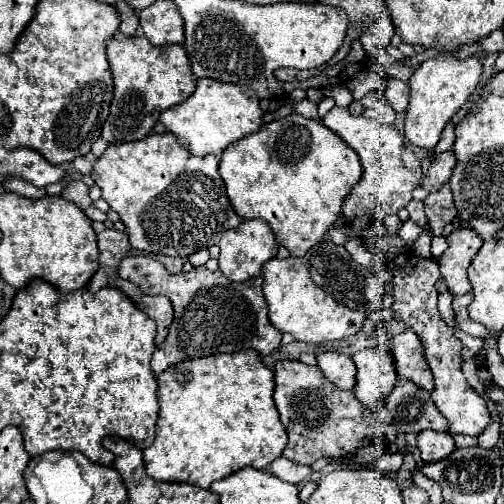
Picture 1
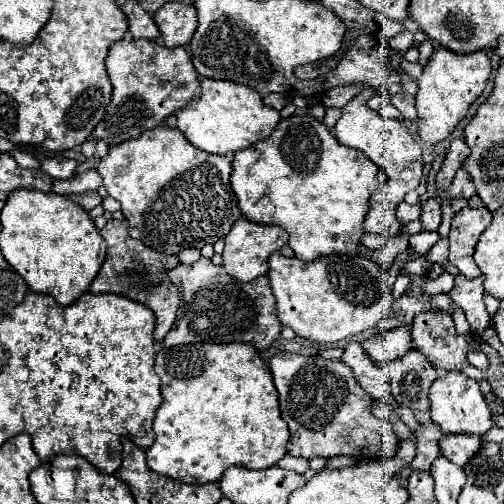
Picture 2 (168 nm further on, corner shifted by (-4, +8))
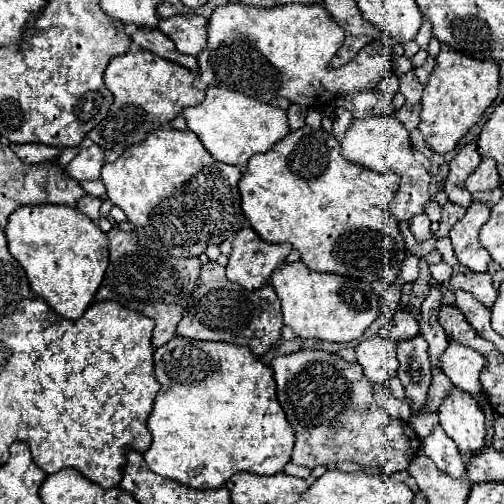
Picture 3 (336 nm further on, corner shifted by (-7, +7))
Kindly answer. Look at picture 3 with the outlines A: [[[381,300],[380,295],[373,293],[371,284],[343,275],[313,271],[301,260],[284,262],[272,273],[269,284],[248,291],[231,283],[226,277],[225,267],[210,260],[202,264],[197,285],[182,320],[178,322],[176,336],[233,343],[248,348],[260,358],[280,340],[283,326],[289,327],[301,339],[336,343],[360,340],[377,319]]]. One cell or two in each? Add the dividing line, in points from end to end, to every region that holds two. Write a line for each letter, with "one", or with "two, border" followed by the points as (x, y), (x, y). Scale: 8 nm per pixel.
A: two, border (269, 283), (280, 303), (284, 325)

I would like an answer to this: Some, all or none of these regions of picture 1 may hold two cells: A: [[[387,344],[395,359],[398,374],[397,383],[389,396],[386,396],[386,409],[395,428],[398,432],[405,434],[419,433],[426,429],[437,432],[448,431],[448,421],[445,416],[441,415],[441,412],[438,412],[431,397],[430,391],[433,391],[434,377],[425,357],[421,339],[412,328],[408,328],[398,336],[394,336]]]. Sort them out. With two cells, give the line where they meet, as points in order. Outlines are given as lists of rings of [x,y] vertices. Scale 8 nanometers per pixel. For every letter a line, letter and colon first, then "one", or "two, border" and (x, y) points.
A: two, border (398, 377), (403, 376), (411, 379), (420, 387), (429, 391)

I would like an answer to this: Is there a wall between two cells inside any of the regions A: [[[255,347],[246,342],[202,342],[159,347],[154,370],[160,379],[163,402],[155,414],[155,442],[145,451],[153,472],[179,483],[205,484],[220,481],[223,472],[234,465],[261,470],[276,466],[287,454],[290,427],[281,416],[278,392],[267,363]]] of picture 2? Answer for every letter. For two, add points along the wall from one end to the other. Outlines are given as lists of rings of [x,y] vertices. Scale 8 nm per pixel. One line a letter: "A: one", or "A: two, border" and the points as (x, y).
A: one

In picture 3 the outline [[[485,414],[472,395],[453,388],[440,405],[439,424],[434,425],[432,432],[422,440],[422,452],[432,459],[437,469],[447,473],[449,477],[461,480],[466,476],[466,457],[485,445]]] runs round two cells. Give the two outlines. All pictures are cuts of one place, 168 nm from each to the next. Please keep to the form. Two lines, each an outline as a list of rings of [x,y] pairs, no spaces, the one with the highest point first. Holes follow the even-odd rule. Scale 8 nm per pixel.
[[[453,388],[439,408],[439,424],[455,441],[463,457],[479,451],[485,445],[485,412],[477,400],[460,389]]]
[[[440,424],[434,425],[432,432],[422,440],[421,450],[449,477],[461,480],[466,476],[466,457],[460,454],[455,441],[448,437]]]

